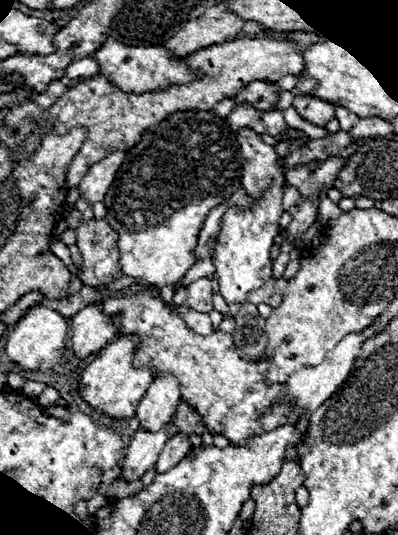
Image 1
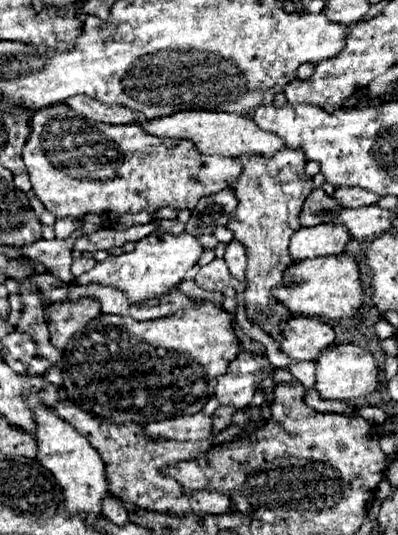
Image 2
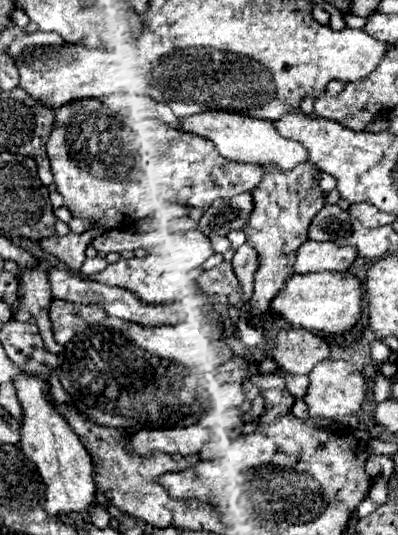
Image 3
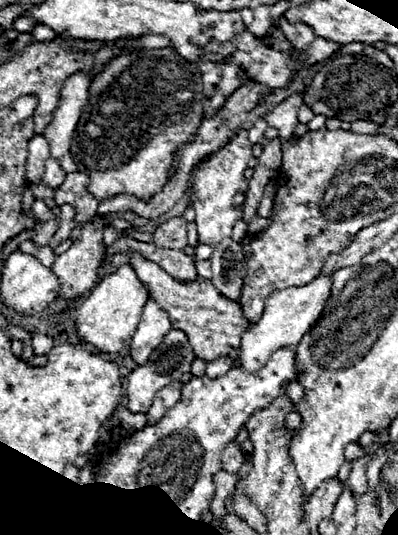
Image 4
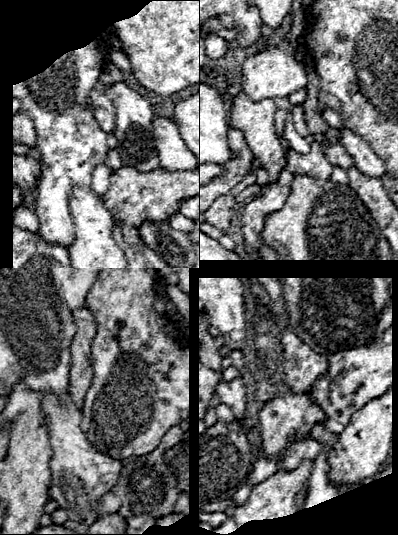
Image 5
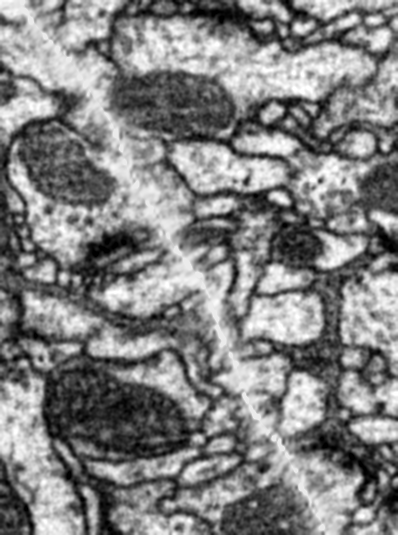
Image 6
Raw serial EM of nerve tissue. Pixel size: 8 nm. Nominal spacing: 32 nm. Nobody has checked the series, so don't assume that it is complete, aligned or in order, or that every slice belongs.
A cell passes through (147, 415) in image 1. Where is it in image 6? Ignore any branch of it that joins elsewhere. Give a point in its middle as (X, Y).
(279, 277)

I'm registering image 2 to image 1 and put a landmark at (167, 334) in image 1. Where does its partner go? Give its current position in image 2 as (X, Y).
(264, 276)

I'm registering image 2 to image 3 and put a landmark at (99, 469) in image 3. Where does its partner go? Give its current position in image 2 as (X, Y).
(112, 467)

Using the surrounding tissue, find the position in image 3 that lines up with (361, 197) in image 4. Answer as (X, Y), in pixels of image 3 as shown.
(109, 142)

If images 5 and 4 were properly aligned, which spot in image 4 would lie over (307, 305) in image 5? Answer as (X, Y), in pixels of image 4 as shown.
(170, 114)

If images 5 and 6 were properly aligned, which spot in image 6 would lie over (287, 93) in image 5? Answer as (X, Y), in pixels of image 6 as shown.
(283, 412)

